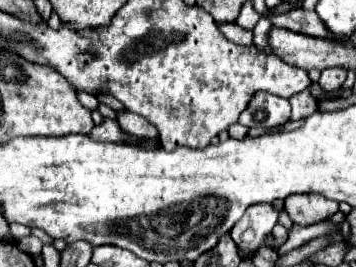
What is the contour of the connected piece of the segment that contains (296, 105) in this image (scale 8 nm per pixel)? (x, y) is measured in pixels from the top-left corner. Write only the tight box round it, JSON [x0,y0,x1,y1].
[289,87,318,121]

